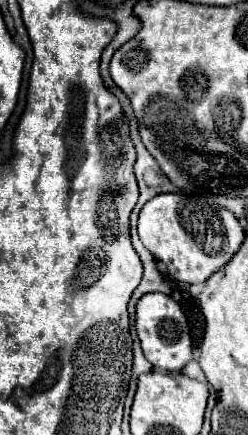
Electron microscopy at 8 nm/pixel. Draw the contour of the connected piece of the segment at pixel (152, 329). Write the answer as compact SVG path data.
M161 292L141 296L141 300L137 302L137 308L135 308L135 330L141 340L145 358L155 368L161 368L165 372L181 372L183 366L191 360L189 350L193 350L193 346L189 340L191 338L189 324L187 324L187 318L185 318L181 306L171 296L161 294Z

